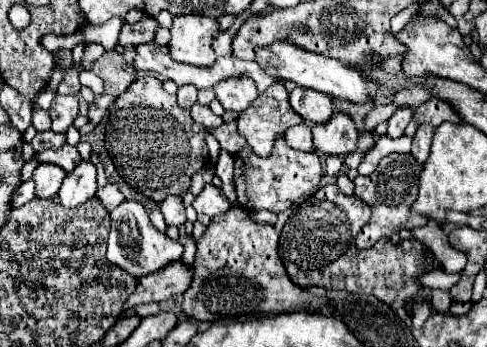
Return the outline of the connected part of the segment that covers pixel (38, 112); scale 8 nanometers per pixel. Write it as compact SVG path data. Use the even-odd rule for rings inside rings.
M34 107L34 111L32 111L32 125L36 127L36 131L50 129L50 115L48 115L48 111L40 109L40 107Z

